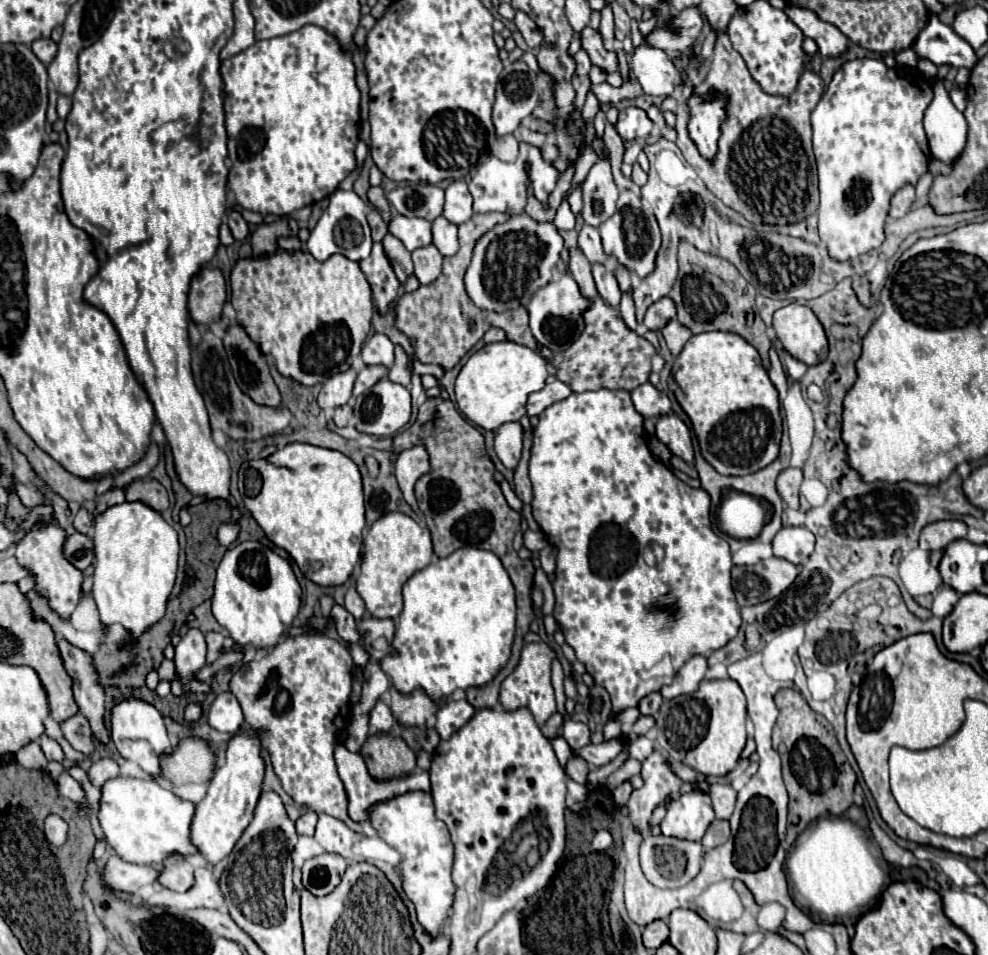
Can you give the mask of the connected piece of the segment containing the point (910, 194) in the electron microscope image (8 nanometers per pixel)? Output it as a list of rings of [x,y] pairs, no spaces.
[[[906,184],[894,195],[890,215],[892,215],[892,217],[902,217],[902,215],[910,209],[910,205],[914,203],[914,199],[916,199],[915,186]]]

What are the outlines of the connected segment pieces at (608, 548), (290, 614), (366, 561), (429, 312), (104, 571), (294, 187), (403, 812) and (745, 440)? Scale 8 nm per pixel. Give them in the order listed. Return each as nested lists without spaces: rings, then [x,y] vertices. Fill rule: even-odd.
[[[598,389],[598,391],[584,391],[584,393],[572,393],[568,399],[558,401],[544,409],[540,413],[540,423],[534,429],[534,441],[532,441],[532,453],[530,453],[530,481],[532,481],[532,513],[548,541],[556,547],[556,579],[552,581],[554,595],[556,595],[556,607],[554,607],[554,619],[560,625],[562,635],[566,637],[566,643],[574,649],[576,659],[586,667],[586,671],[594,677],[598,685],[602,685],[612,699],[612,711],[620,711],[626,707],[634,707],[644,695],[650,691],[658,691],[660,685],[646,687],[650,683],[642,681],[636,673],[636,657],[644,653],[644,645],[656,645],[660,653],[670,655],[674,671],[678,671],[692,655],[716,651],[724,647],[732,637],[736,637],[740,629],[740,609],[734,599],[732,583],[730,583],[730,569],[732,569],[732,557],[728,543],[718,537],[712,529],[710,521],[710,497],[704,489],[694,489],[680,481],[662,461],[654,459],[654,455],[648,449],[648,443],[644,441],[644,417],[636,413],[630,393],[628,391],[610,391],[610,389]],[[650,543],[658,543],[664,549],[662,563],[648,567],[644,563],[644,547]]]
[[[244,541],[232,549],[228,549],[216,571],[216,589],[212,595],[212,613],[216,621],[230,633],[230,637],[238,645],[254,645],[258,649],[266,649],[268,645],[276,645],[284,635],[286,627],[298,615],[300,609],[300,585],[290,567],[290,563],[274,553],[270,547],[260,541]]]
[[[404,513],[382,515],[368,531],[360,575],[356,577],[356,589],[366,603],[366,609],[378,619],[396,619],[402,611],[402,585],[434,559],[430,531],[422,529],[412,517]]]
[[[484,213],[484,215],[474,215],[470,221],[462,223],[458,227],[460,249],[452,257],[444,257],[440,277],[436,281],[432,281],[432,285],[420,285],[416,291],[404,293],[396,301],[394,325],[398,331],[402,331],[414,343],[414,351],[422,363],[432,363],[432,365],[442,365],[444,369],[452,369],[484,337],[484,333],[490,327],[504,329],[504,333],[510,341],[538,351],[544,359],[552,357],[552,351],[548,347],[540,345],[532,337],[532,331],[528,327],[528,311],[524,307],[518,307],[508,313],[482,311],[466,295],[462,279],[466,273],[466,267],[470,265],[470,257],[472,257],[472,249],[474,249],[476,241],[488,229],[492,229],[496,223],[504,223],[506,219],[508,219],[508,213]]]
[[[124,501],[108,507],[104,513],[96,513],[94,527],[96,565],[92,597],[100,621],[104,625],[122,623],[132,637],[138,637],[164,617],[166,601],[176,581],[178,533],[158,511],[142,501]]]
[[[304,25],[304,29],[298,29],[296,33],[288,33],[284,37],[274,37],[266,41],[256,41],[252,47],[222,61],[220,75],[224,81],[224,113],[226,113],[226,131],[228,131],[228,157],[230,157],[228,189],[234,193],[238,205],[260,215],[268,215],[268,213],[286,215],[306,205],[314,205],[316,201],[332,195],[338,189],[340,181],[346,179],[348,173],[356,169],[354,147],[358,143],[358,133],[360,133],[360,91],[356,85],[356,69],[352,63],[352,51],[344,49],[336,41],[336,37],[332,37],[328,31],[320,29],[318,25]]]
[[[408,791],[384,803],[376,803],[368,809],[368,823],[392,849],[402,855],[402,889],[408,899],[416,905],[416,917],[424,933],[428,937],[438,937],[438,933],[448,921],[448,909],[454,903],[456,887],[450,877],[454,845],[450,841],[448,827],[434,815],[432,793]]]
[[[712,331],[692,335],[676,357],[670,389],[690,417],[702,457],[722,475],[748,475],[778,457],[782,417],[778,391],[758,351],[736,333]]]

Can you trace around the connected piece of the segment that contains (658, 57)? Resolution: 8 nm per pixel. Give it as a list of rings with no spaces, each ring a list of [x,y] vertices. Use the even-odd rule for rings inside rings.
[[[640,45],[634,55],[628,57],[628,65],[646,95],[660,99],[672,95],[678,83],[678,69],[668,53],[648,45]]]

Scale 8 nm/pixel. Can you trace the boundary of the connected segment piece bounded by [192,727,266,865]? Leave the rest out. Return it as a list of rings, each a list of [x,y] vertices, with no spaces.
[[[252,727],[238,729],[238,733],[234,733],[228,741],[226,763],[216,769],[208,787],[208,795],[196,805],[196,815],[192,819],[192,843],[200,853],[206,853],[210,865],[220,863],[222,857],[234,849],[236,841],[252,821],[258,797],[262,793],[264,771],[266,765],[262,759],[260,733]]]

